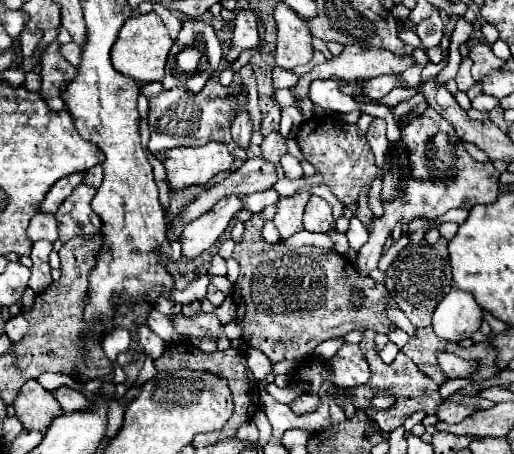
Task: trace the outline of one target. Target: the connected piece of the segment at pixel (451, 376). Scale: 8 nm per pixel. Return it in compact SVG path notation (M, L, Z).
M439 352L439 368L443 370L447 380L459 380L459 378L471 378L475 370L479 370L479 362L475 360L463 360L453 352Z

